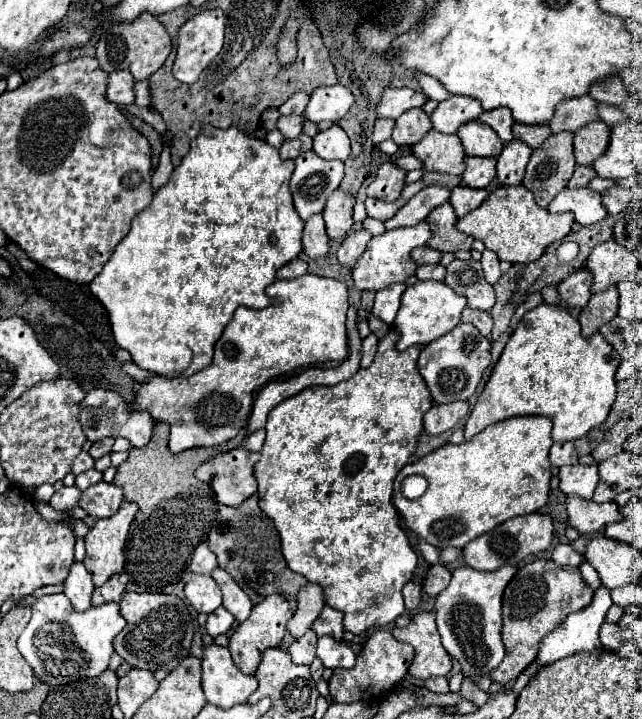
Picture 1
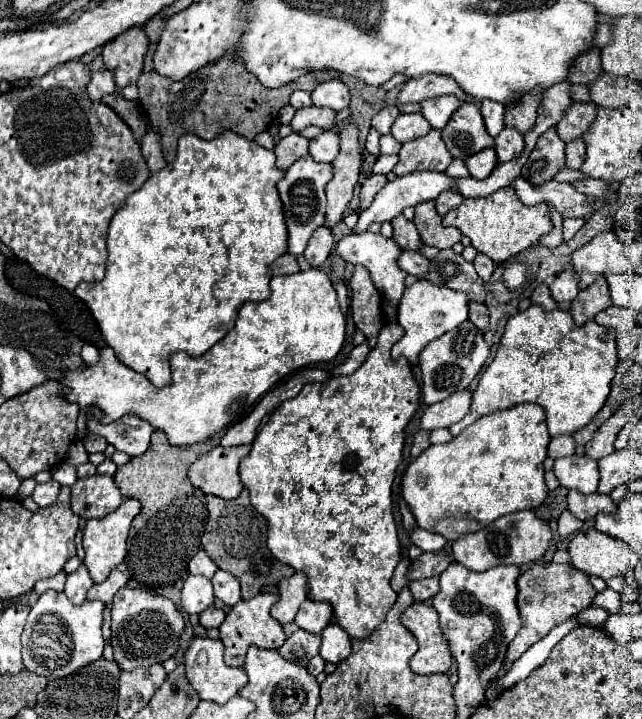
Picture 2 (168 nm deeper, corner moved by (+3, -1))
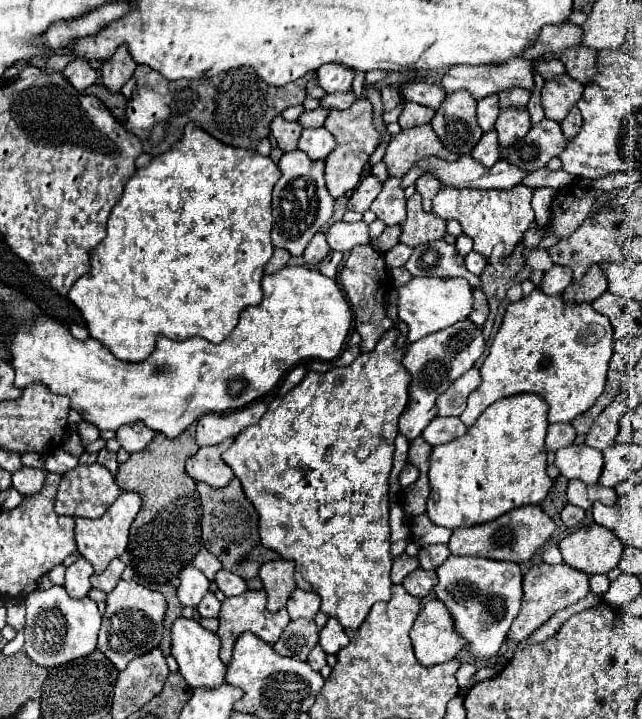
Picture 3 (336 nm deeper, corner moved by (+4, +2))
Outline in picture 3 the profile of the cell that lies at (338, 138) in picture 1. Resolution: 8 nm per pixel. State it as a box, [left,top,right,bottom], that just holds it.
[299,128,335,160]

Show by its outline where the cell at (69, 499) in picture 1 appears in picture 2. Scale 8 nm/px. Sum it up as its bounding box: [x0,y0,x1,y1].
[32,481,60,507]

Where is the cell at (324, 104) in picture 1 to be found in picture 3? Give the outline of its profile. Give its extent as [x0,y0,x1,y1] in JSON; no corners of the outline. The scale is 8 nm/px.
[317,64,355,94]

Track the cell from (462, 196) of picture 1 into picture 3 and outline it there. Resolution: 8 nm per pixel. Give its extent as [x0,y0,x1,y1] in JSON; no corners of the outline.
[415,176,441,212]

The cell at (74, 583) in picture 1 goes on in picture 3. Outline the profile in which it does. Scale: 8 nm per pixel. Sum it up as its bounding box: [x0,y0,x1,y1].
[65,558,93,598]

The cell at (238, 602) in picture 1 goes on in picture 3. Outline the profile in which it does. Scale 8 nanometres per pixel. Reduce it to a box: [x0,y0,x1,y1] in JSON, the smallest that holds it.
[215,568,247,596]

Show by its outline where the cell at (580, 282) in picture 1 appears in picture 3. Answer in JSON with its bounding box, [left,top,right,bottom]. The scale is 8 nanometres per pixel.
[541,266,573,296]

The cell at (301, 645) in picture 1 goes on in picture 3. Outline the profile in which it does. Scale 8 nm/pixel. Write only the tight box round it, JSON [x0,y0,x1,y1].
[273,620,319,662]

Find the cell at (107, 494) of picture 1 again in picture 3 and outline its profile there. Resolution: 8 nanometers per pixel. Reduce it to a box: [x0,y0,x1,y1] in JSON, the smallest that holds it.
[55,464,121,518]

